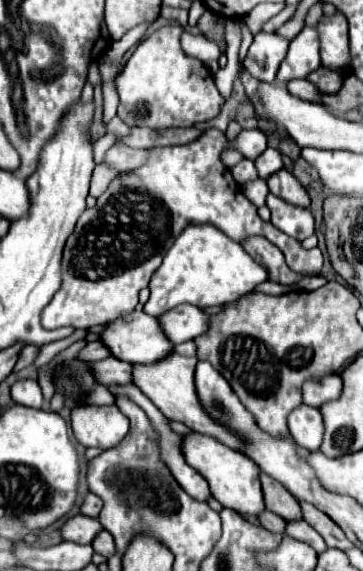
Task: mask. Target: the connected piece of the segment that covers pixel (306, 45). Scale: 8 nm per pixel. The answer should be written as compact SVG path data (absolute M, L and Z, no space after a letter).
M305 27L291 43L281 67L277 71L277 81L305 79L311 71L321 67L319 57L319 35L315 27Z

